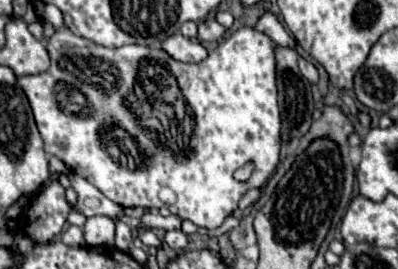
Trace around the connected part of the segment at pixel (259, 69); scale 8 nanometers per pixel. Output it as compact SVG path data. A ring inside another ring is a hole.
M64 28L64 30L56 30L54 36L46 44L46 50L48 50L50 60L52 60L50 68L46 72L42 72L42 74L36 74L36 76L20 76L18 84L20 84L20 88L24 90L24 94L26 94L28 102L30 102L36 126L38 126L40 136L44 140L46 154L60 158L74 174L78 174L84 180L88 180L90 184L94 184L106 198L110 198L112 202L116 202L120 206L162 208L166 204L160 200L158 194L160 194L162 188L168 186L176 194L176 202L168 206L174 216L178 216L180 220L190 220L190 222L194 222L196 226L202 226L202 228L218 228L238 208L240 198L248 190L260 188L262 184L266 184L266 180L272 176L272 172L276 170L276 164L278 164L278 154L280 154L280 108L278 108L278 102L276 102L276 60L274 60L272 46L276 46L276 44L266 34L256 32L254 28L240 28L230 38L222 40L218 44L218 48L208 54L206 60L202 60L198 64L184 64L184 62L174 60L168 52L164 52L162 48L156 48L156 46L124 44L120 48L104 48L104 46L88 42L86 38L80 38L80 36L72 34L68 28ZM68 68L88 68L88 76L92 76L92 80L94 80L92 84L108 84L108 88L92 86L88 82L82 82ZM112 126L120 126L122 128L122 136L112 136L110 134ZM250 160L254 162L252 176L246 182L238 182L234 178L234 170L244 166Z

